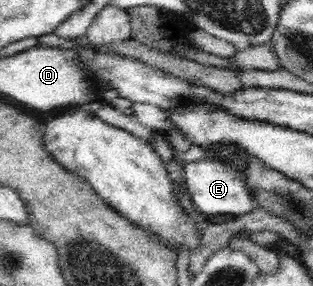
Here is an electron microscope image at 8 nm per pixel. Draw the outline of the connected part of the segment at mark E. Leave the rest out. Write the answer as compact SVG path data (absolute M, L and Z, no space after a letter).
M209 158L188 162L183 166L183 181L190 193L194 208L204 214L233 214L240 216L252 212L256 207L255 193L248 189L246 179L238 175L238 169Z

